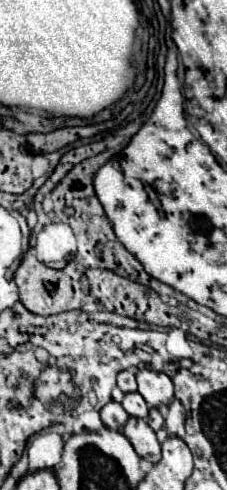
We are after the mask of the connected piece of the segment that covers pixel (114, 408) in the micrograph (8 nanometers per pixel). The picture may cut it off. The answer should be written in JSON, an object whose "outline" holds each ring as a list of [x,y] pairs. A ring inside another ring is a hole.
{"outline":[[[109,401],[103,409],[101,409],[101,421],[103,425],[107,425],[109,429],[121,429],[127,423],[129,415],[127,411],[121,407],[121,403],[117,401]]]}

